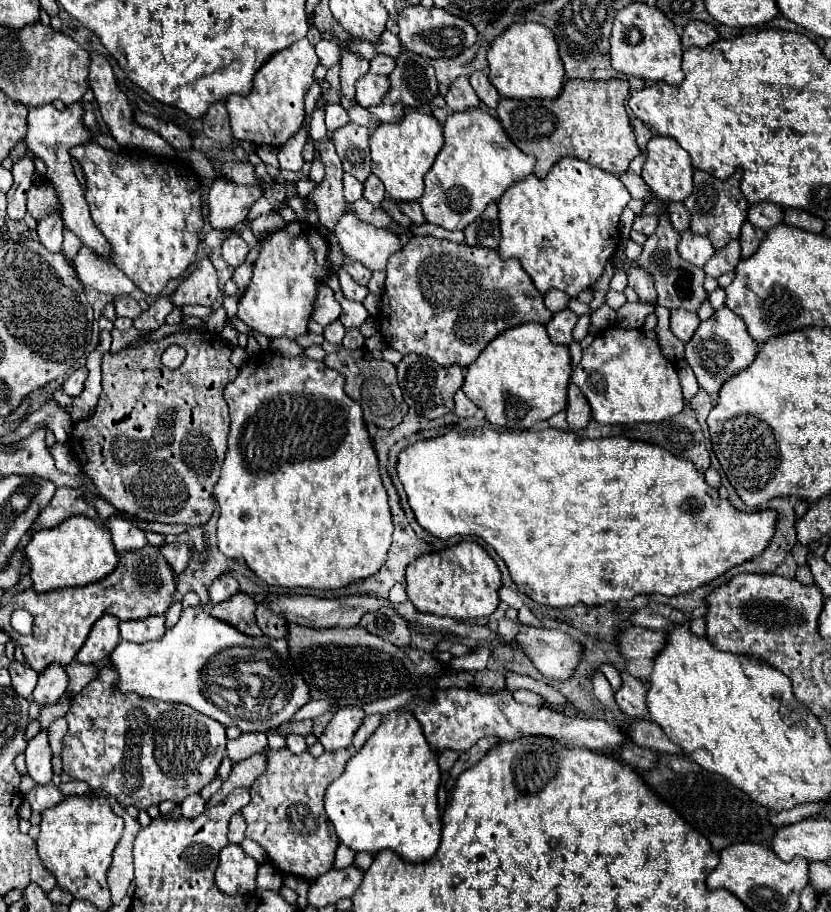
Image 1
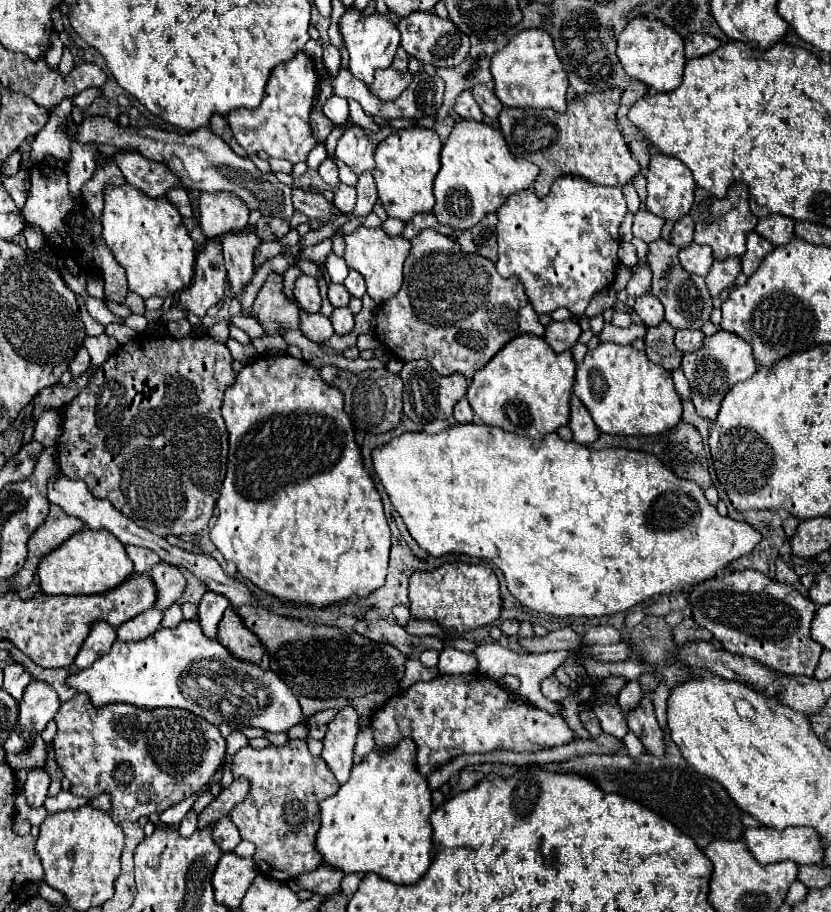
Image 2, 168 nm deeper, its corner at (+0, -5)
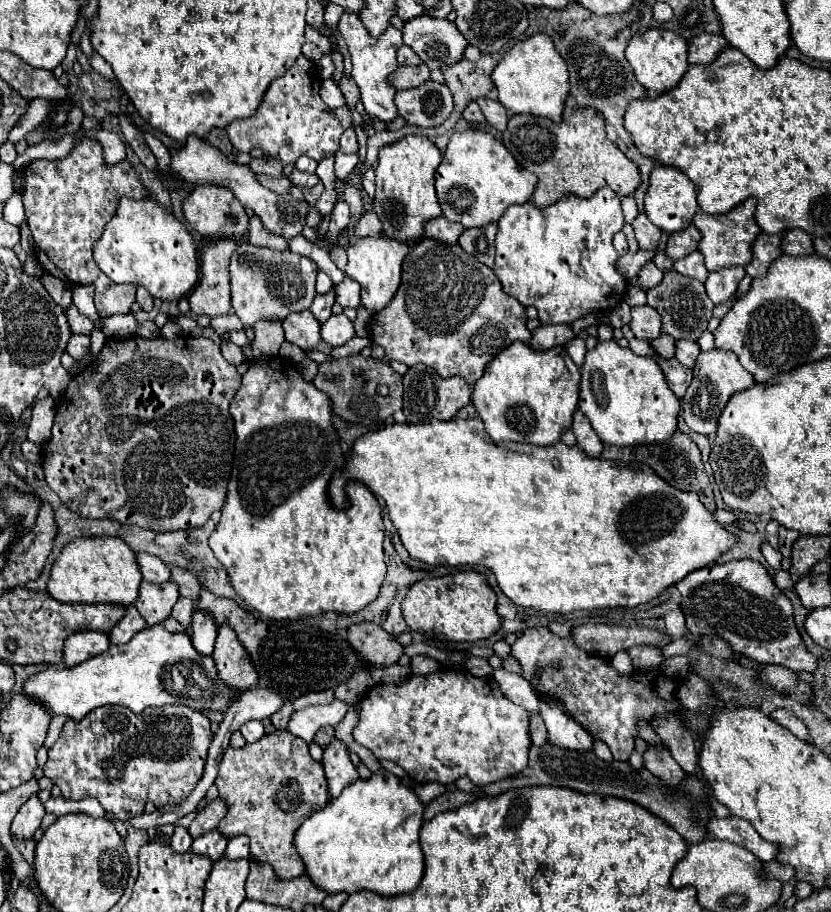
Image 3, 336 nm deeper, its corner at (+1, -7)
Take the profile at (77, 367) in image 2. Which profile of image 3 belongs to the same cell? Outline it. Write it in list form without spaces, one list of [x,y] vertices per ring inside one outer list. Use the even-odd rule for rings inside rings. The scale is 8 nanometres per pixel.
[[[73,334],[69,344],[67,344],[67,352],[75,358],[75,360],[81,360],[87,356],[89,352],[89,336],[85,334]]]

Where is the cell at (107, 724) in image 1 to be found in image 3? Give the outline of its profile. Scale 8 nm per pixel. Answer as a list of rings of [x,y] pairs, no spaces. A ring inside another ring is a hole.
[[[101,706],[99,710],[87,714],[87,718],[81,722],[71,722],[71,718],[65,720],[59,740],[49,750],[49,760],[43,772],[53,780],[55,786],[61,788],[63,798],[97,798],[107,812],[113,812],[119,820],[127,822],[143,814],[147,802],[153,802],[157,808],[185,802],[203,776],[211,738],[213,732],[209,718],[203,712],[191,710],[187,706],[147,708],[143,714],[135,714],[125,706]]]

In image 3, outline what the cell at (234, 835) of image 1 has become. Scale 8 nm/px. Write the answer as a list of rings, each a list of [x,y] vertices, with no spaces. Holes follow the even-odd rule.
[[[211,830],[211,832],[195,838],[191,850],[195,854],[203,854],[211,860],[217,860],[217,858],[223,856],[225,846],[227,846],[227,836],[223,836],[219,830]]]

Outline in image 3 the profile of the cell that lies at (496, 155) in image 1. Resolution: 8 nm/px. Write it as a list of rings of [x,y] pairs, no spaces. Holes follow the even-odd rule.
[[[471,128],[465,132],[453,132],[445,156],[435,172],[435,190],[443,216],[449,222],[463,224],[465,228],[497,222],[507,206],[527,202],[535,186],[535,174],[523,170],[497,138]]]

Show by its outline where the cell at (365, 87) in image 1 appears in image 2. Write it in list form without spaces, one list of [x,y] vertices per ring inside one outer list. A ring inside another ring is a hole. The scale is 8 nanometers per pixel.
[[[386,68],[376,72],[376,80],[372,82],[370,92],[380,100],[394,100],[408,88],[410,82],[412,82],[410,72],[398,72],[394,68]]]

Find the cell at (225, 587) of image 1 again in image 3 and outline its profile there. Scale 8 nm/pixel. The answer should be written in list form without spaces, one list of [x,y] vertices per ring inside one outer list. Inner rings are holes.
[[[195,610],[193,614],[193,622],[191,622],[191,640],[193,646],[199,654],[211,654],[213,652],[213,644],[217,638],[217,626],[215,626],[215,618],[211,618],[211,614],[207,614],[205,610]]]

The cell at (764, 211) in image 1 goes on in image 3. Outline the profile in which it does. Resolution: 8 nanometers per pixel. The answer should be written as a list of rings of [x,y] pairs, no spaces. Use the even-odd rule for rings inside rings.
[[[789,230],[789,232],[783,232],[781,234],[783,242],[783,254],[791,254],[791,256],[803,256],[803,254],[813,254],[813,242],[811,242],[811,236],[805,232],[805,230]]]

